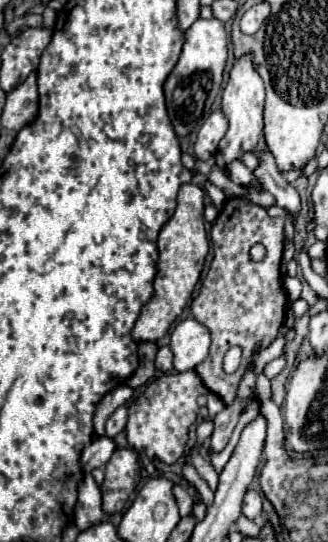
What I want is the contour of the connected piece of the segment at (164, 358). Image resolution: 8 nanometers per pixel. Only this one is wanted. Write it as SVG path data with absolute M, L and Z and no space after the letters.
M161 347L159 353L157 353L157 359L155 359L155 367L159 371L171 371L173 369L173 353L169 347Z

